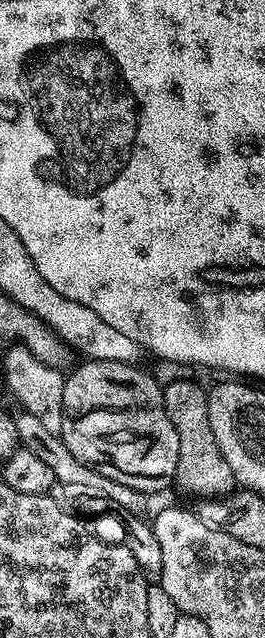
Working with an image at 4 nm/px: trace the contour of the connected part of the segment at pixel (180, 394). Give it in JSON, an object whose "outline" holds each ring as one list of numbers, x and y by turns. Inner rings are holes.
{"outline":[[196,379,176,380,162,387,163,402,167,418,171,418,171,426,175,426,175,434,179,436,179,462,175,488,186,492,189,496,202,496,209,500,212,496,228,497,234,491,235,481,231,474,231,466,227,466,227,458,219,450,215,442,215,434,211,434,211,422,207,414,209,401,206,389,197,385]]}

